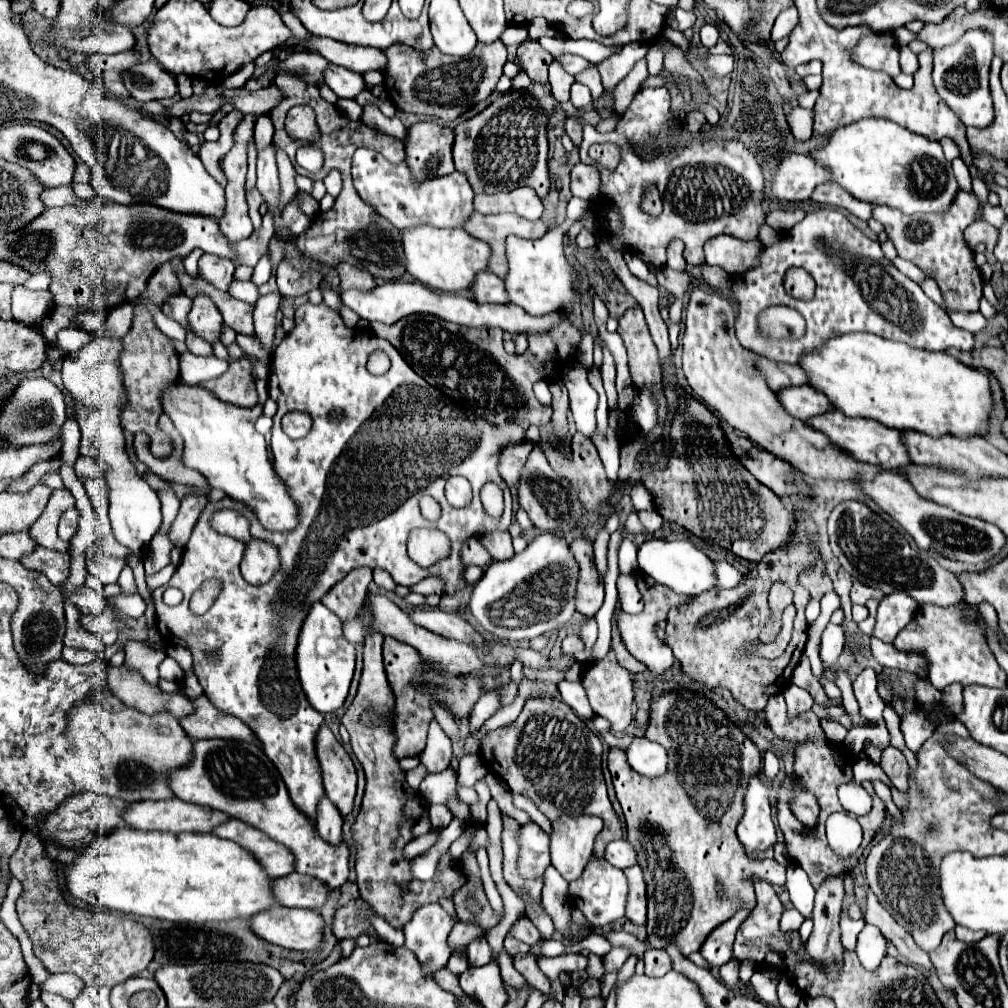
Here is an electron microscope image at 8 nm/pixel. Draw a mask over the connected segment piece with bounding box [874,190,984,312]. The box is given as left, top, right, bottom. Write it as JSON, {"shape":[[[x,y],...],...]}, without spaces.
{"shape":[[[958,192],[954,204],[946,214],[916,214],[904,216],[896,208],[874,206],[874,220],[882,222],[888,238],[892,240],[900,258],[916,264],[926,276],[934,278],[944,304],[954,312],[976,312],[982,298],[982,274],[974,262],[974,252],[964,242],[964,230],[974,222],[978,212],[978,200],[970,192]]]}

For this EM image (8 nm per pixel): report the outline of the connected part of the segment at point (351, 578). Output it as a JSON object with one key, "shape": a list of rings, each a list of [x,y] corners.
{"shape":[[[356,568],[324,596],[322,604],[330,608],[342,622],[348,622],[362,608],[370,580],[370,568]]]}

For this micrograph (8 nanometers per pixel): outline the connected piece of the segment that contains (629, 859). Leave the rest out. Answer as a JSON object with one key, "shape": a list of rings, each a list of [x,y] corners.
{"shape":[[[614,840],[606,846],[606,860],[616,866],[616,868],[630,868],[636,864],[636,850],[624,842],[624,840]]]}

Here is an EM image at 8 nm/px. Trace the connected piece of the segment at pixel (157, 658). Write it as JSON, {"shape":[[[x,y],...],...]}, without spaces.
{"shape":[[[134,640],[124,644],[124,652],[126,652],[126,666],[142,672],[142,676],[150,684],[158,684],[158,666],[166,658],[164,652],[154,650],[146,646],[144,642],[134,642]]]}

